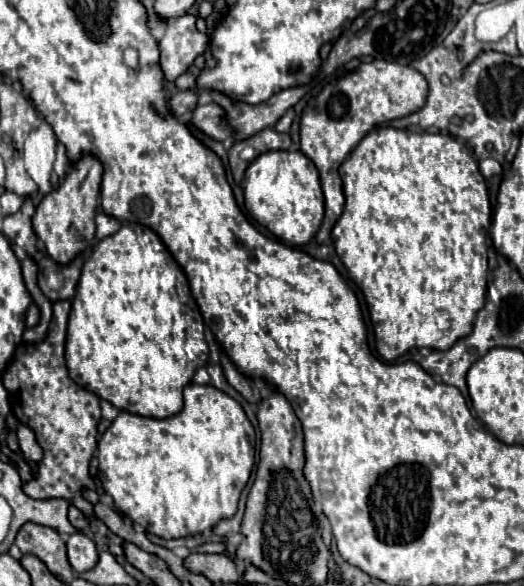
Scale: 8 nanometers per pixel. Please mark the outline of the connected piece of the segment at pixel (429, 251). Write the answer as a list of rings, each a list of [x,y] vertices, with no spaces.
[[[379,126],[373,128],[359,146],[351,152],[351,156],[341,164],[339,174],[343,178],[343,190],[345,190],[345,208],[337,224],[333,226],[331,238],[335,244],[335,252],[339,254],[341,262],[345,264],[349,278],[361,288],[367,306],[369,316],[375,330],[375,348],[379,356],[383,356],[387,362],[397,360],[401,354],[405,354],[411,348],[435,348],[435,350],[449,350],[457,340],[465,338],[473,330],[473,320],[481,306],[485,304],[485,292],[487,292],[488,248],[487,234],[491,226],[491,204],[487,194],[487,184],[483,174],[479,172],[477,160],[471,152],[471,148],[461,142],[455,142],[451,135],[441,133],[431,134],[425,131],[411,132],[407,129],[391,128],[391,126]]]

